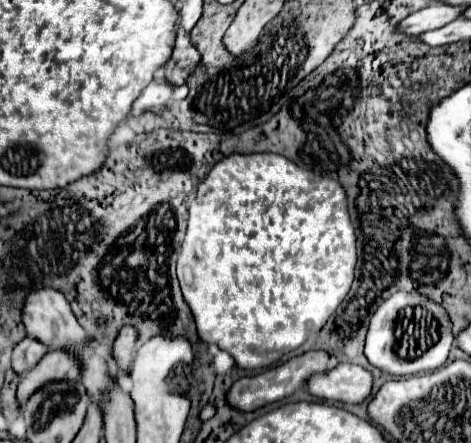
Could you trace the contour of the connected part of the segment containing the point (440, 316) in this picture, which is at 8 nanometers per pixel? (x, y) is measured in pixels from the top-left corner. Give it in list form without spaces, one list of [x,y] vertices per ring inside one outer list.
[[[395,292],[387,298],[371,318],[365,356],[371,366],[391,376],[411,376],[437,370],[445,364],[453,344],[451,320],[445,308],[419,292]]]

